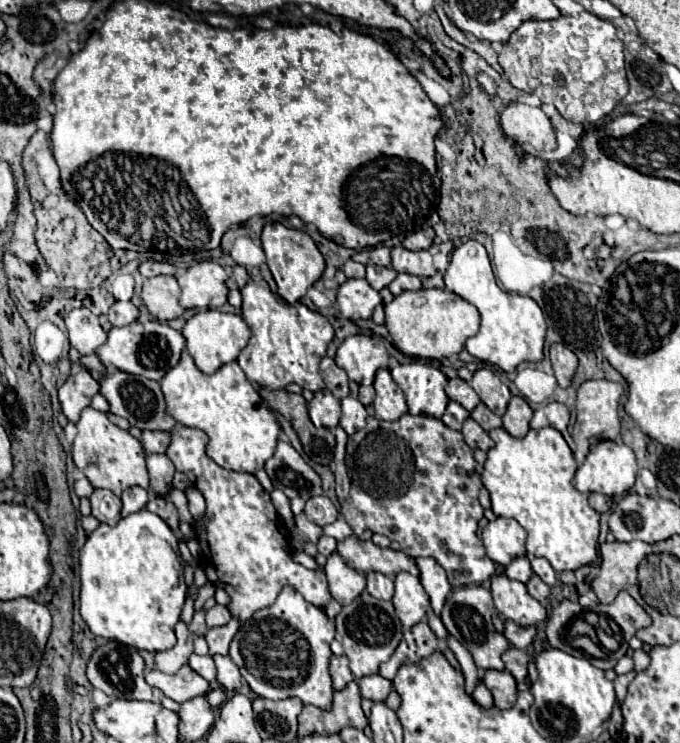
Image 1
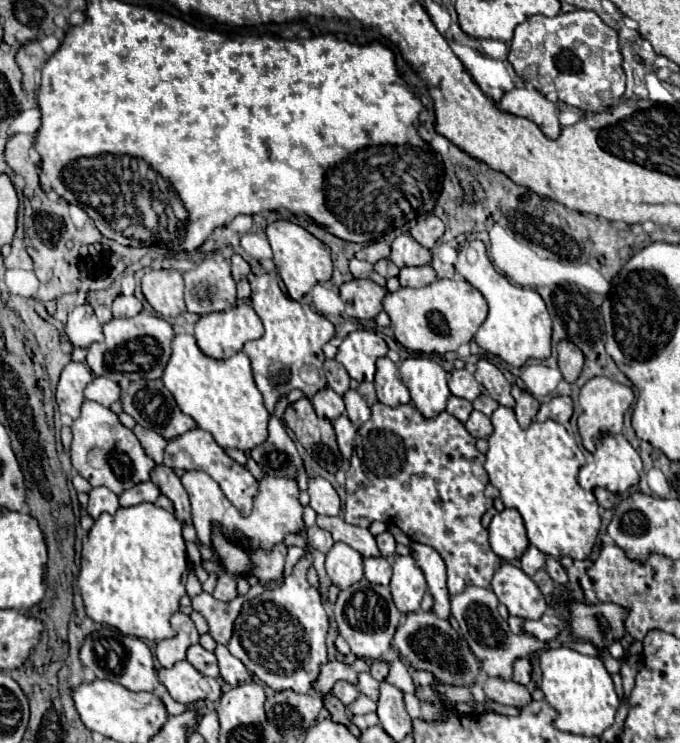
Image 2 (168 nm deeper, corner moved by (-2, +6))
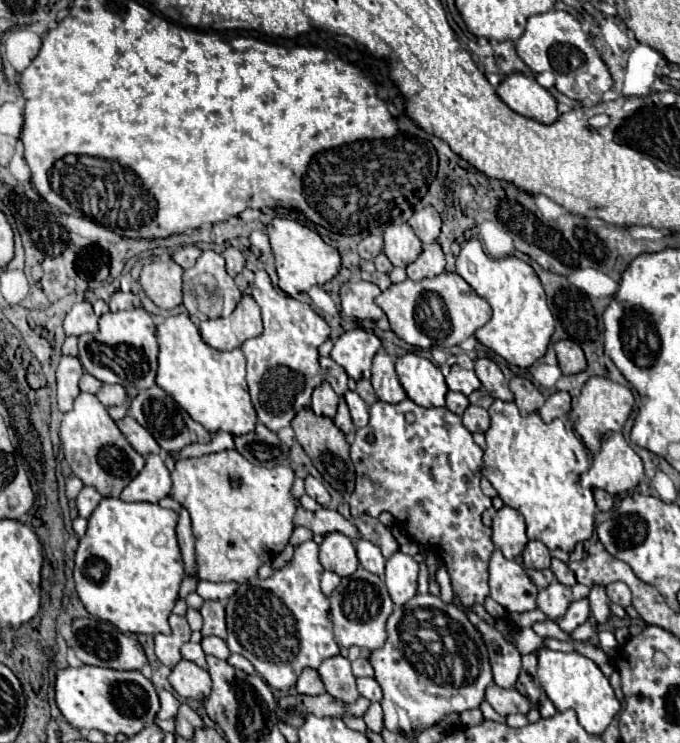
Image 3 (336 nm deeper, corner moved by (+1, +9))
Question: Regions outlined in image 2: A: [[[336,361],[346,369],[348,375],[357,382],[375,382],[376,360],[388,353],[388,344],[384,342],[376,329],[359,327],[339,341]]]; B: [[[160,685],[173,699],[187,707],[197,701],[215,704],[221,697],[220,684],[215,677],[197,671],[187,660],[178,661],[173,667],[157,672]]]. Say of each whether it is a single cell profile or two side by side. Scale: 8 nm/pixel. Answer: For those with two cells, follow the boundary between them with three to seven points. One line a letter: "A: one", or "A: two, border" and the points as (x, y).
A: one
B: one

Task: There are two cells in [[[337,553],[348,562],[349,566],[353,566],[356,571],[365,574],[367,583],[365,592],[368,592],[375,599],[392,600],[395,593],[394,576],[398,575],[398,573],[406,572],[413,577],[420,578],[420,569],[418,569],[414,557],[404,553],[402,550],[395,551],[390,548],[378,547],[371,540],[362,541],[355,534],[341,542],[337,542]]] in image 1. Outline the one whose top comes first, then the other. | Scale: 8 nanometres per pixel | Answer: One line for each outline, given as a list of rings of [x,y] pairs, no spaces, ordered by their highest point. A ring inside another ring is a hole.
[[[355,534],[337,542],[337,553],[362,574],[378,572],[394,578],[398,573],[406,572],[420,578],[414,557],[402,550],[378,547],[371,540],[362,541]]]
[[[371,572],[365,574],[366,589],[375,599],[383,601],[391,601],[395,593],[394,578],[390,578],[387,575],[383,575],[378,572]]]

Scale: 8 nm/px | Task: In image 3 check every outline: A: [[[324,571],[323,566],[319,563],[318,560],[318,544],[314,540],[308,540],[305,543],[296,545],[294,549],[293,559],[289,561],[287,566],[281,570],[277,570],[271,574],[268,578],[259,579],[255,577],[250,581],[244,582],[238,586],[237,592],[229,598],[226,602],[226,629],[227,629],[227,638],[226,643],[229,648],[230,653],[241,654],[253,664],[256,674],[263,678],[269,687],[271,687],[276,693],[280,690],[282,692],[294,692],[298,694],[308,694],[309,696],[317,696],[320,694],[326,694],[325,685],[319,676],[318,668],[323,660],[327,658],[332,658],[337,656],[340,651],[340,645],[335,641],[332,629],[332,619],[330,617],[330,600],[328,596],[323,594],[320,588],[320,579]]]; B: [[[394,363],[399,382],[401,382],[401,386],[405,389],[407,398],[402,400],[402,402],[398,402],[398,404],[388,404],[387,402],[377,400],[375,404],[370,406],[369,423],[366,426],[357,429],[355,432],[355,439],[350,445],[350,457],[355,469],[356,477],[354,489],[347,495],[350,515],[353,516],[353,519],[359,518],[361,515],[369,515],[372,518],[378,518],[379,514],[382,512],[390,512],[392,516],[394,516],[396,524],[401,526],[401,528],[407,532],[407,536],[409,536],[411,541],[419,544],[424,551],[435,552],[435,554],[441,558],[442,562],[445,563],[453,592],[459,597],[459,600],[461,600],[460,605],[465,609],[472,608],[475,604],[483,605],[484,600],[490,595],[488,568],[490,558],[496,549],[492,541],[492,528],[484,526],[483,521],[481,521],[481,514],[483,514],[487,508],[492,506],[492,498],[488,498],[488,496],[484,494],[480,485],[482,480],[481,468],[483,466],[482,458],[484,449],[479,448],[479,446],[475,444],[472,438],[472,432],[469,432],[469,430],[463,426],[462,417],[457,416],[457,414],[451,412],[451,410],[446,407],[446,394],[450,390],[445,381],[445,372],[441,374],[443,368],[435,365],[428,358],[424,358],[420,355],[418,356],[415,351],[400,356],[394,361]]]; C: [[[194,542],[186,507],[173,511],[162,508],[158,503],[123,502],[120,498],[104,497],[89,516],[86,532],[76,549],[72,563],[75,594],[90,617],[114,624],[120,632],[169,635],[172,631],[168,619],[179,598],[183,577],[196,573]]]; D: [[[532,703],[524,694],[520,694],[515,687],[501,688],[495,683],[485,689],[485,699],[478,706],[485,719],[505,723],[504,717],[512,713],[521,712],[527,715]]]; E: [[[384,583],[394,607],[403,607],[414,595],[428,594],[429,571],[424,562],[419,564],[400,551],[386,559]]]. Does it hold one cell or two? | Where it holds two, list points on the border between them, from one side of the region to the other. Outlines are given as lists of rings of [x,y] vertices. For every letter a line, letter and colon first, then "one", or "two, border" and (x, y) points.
A: two, border (317, 669), (305, 668), (296, 679), (294, 690)
B: two, border (407, 397), (423, 407), (445, 406)
C: two, border (178, 511), (175, 535), (186, 574)
D: two, border (486, 698), (486, 701), (498, 713), (504, 716)
E: two, border (419, 564), (417, 574), (418, 592)

